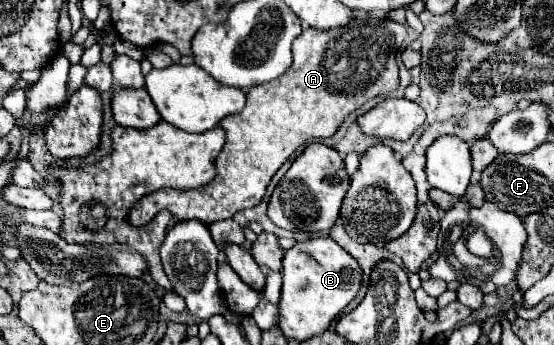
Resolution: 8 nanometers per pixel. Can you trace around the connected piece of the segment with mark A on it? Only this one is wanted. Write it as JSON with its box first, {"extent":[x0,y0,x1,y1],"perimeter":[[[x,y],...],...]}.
{"extent":[126,19,406,227],"perimeter":[[[354,19],[350,27],[336,27],[330,31],[318,31],[312,27],[304,29],[302,35],[294,41],[294,61],[290,65],[290,71],[286,71],[286,75],[280,75],[278,79],[272,79],[270,83],[252,87],[246,93],[246,107],[238,115],[222,119],[220,127],[226,131],[226,143],[216,161],[216,177],[200,189],[162,189],[144,195],[142,199],[138,199],[138,203],[132,205],[132,209],[126,215],[126,221],[132,227],[142,227],[150,223],[158,211],[168,209],[176,217],[176,221],[198,219],[202,223],[214,223],[230,219],[234,213],[244,211],[248,207],[256,207],[264,197],[274,173],[300,145],[306,145],[318,137],[332,137],[348,113],[362,107],[368,99],[390,93],[398,87],[396,51],[404,39],[406,27],[388,19]]]}

